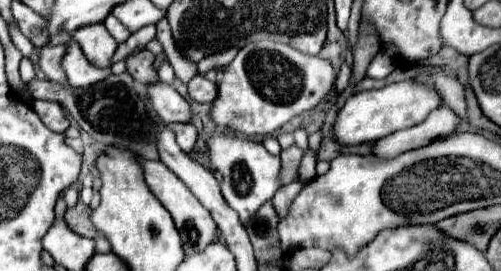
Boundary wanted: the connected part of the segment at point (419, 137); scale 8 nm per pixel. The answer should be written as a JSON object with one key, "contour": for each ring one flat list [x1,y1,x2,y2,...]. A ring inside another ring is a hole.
{"contour":[[448,105,438,107,436,111,430,113,430,117,426,121,422,121,414,127,396,131,390,137,380,139,374,145,374,155,384,157,384,159,392,159,404,151,430,145,430,141,454,133,456,127,460,125,460,121,462,121,462,117,456,115]]}

